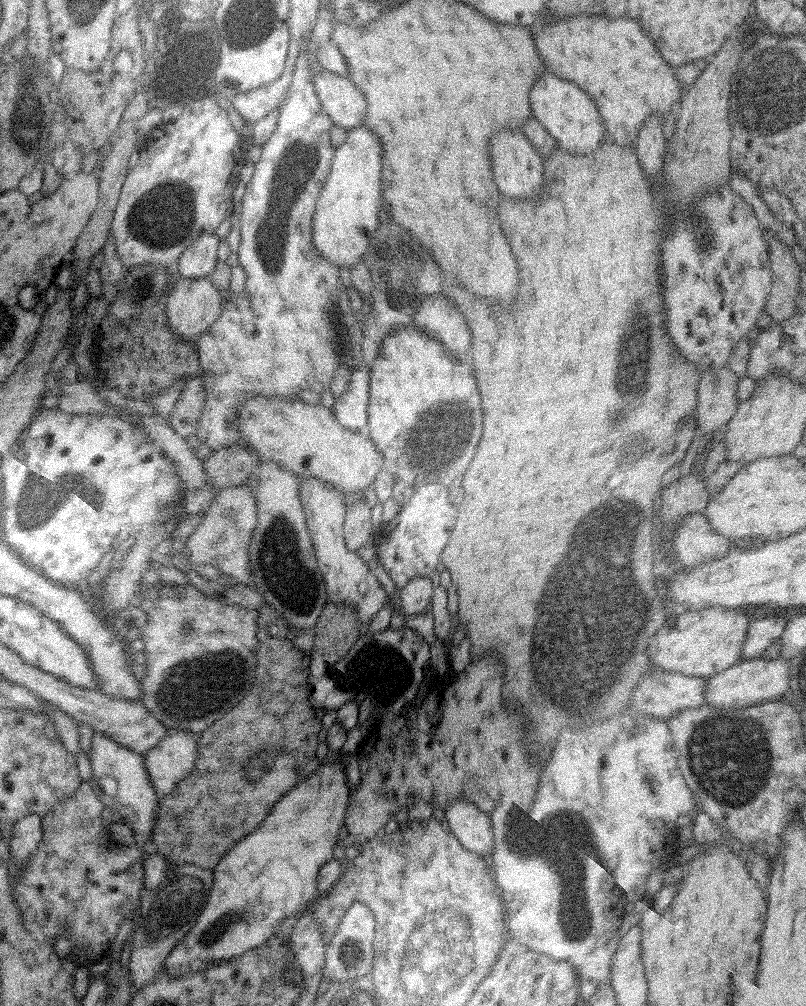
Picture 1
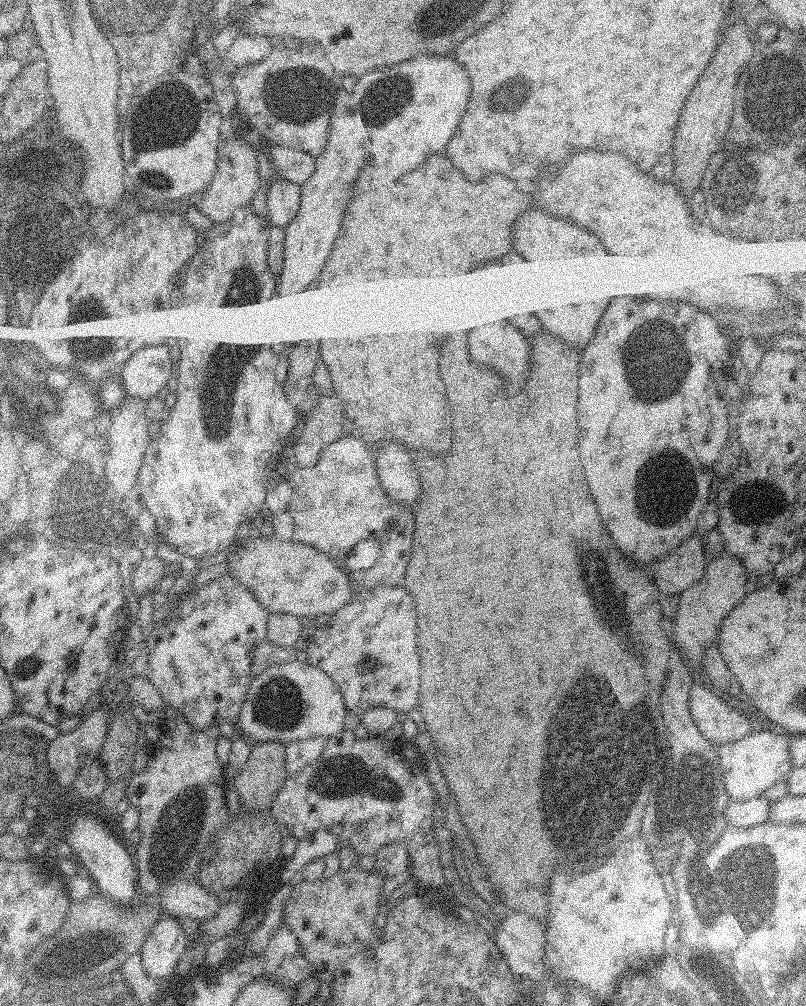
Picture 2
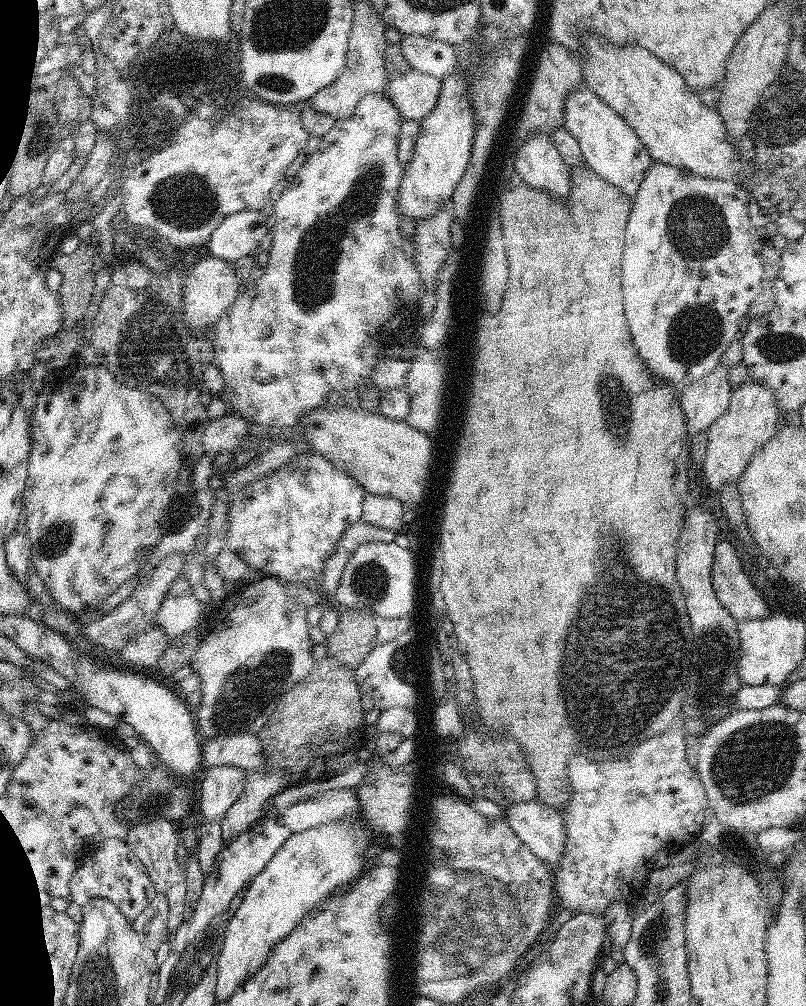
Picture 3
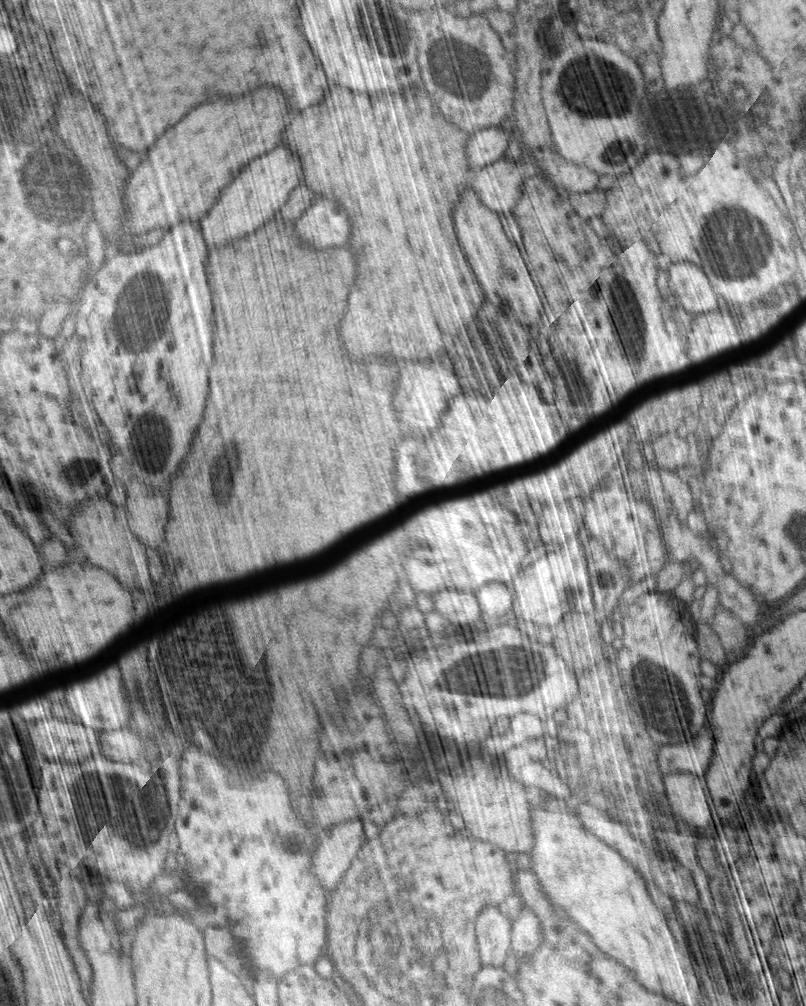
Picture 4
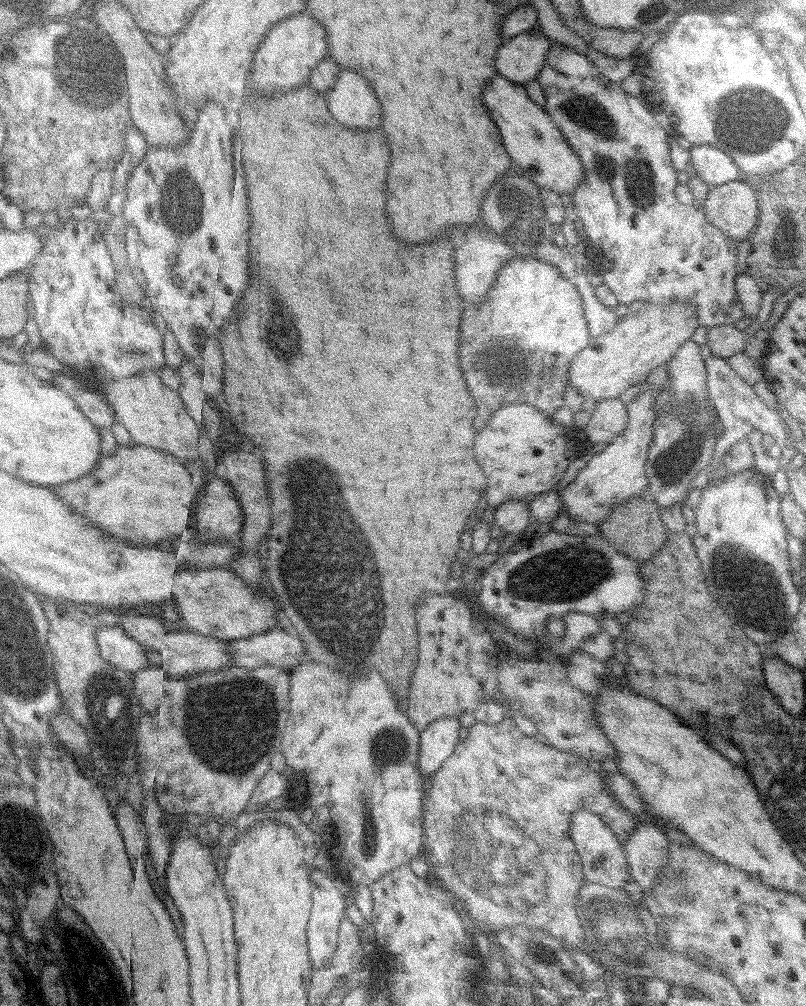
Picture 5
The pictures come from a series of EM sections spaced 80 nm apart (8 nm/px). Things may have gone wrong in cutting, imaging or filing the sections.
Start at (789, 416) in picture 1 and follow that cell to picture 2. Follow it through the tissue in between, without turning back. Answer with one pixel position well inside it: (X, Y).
(701, 609)

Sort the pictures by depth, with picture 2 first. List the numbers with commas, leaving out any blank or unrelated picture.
2, 3, 4, 5, 1

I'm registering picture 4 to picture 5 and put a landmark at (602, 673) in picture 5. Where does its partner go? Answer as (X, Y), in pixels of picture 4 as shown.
(531, 767)

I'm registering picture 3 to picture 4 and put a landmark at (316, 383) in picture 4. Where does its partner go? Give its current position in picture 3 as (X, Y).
(521, 323)

